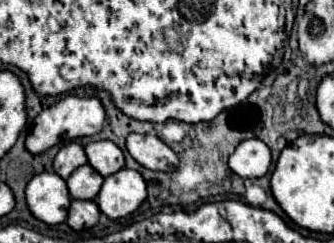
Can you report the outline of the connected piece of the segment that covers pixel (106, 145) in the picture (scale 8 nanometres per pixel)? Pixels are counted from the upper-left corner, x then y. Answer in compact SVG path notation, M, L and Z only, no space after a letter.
M95 141L85 147L85 155L89 159L89 165L99 171L103 177L109 177L123 169L125 159L121 149L111 141Z

